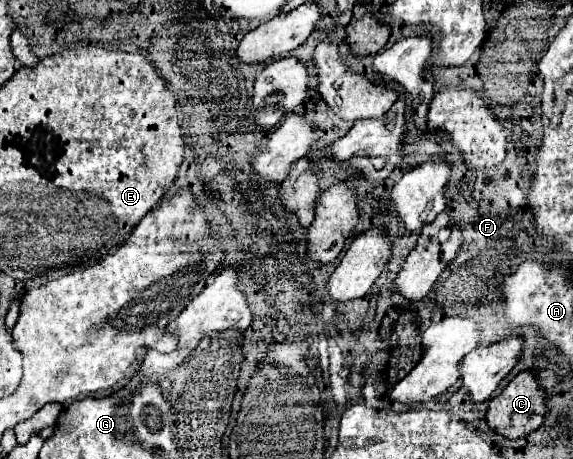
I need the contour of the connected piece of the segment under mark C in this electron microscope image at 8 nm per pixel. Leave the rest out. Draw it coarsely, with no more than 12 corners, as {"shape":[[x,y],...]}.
{"shape":[[519,372],[489,402],[489,426],[507,438],[535,432],[547,392]]}

